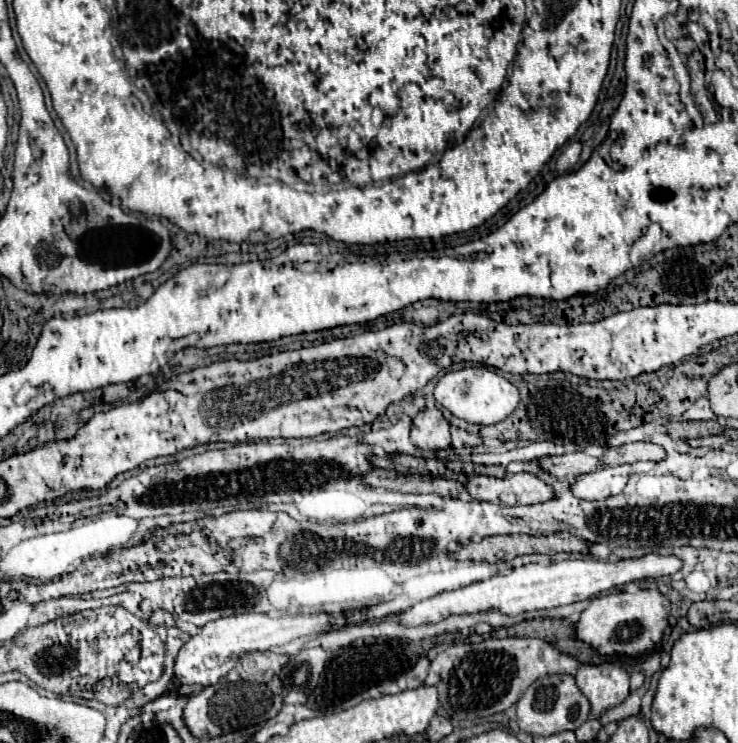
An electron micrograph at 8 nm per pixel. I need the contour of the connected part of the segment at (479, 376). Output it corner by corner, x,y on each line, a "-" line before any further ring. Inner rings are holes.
463,367
457,371
445,373
435,385
435,399
449,409
455,417
461,417
469,423
491,425
499,423
513,413
519,403
519,391
505,377
497,375
487,367

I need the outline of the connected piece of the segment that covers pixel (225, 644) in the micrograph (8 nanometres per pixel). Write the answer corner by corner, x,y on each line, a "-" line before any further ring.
243,613
233,617
221,617
217,621
207,623
199,629
179,651
175,661
175,689
181,695
199,693
203,687
217,683
223,679
237,663
243,653
249,651
267,651
271,647
285,645
297,637
311,635
327,625
341,623
339,617
327,613
315,615
287,615
287,617
269,617
263,613

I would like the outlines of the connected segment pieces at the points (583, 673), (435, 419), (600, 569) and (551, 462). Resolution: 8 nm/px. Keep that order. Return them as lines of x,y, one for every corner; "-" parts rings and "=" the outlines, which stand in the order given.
605,661
601,665
581,665
575,673
575,681
589,699
591,713
595,717
609,707
619,705
629,695
629,675
613,661
=
423,409
413,419
411,441
419,449
445,449
451,443
449,423
443,419
439,409
=
647,553
639,559
619,559
619,561
599,561
599,559
569,559
555,561
551,565
523,565
513,569
509,575
497,575
487,581
477,581
467,587
435,595
425,599
401,613
405,625
421,625
421,623
437,623
447,615
455,613
475,613
485,609
499,609
505,615
519,615
535,609
549,609
559,605
569,605
575,601
585,601
595,597
597,593
609,591
617,585
625,585
637,579
657,579
663,575
673,575
683,567
683,561
675,555
657,555
=
583,451
569,453
569,455
545,455
545,457
539,457
537,463
543,471
547,471
549,475
555,475
557,479
577,477
601,467
597,457
589,457

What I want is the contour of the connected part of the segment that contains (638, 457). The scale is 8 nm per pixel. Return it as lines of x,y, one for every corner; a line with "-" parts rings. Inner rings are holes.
629,443
621,447
607,447
601,455
603,465
623,465
635,461
661,461
665,457
663,447
653,443

